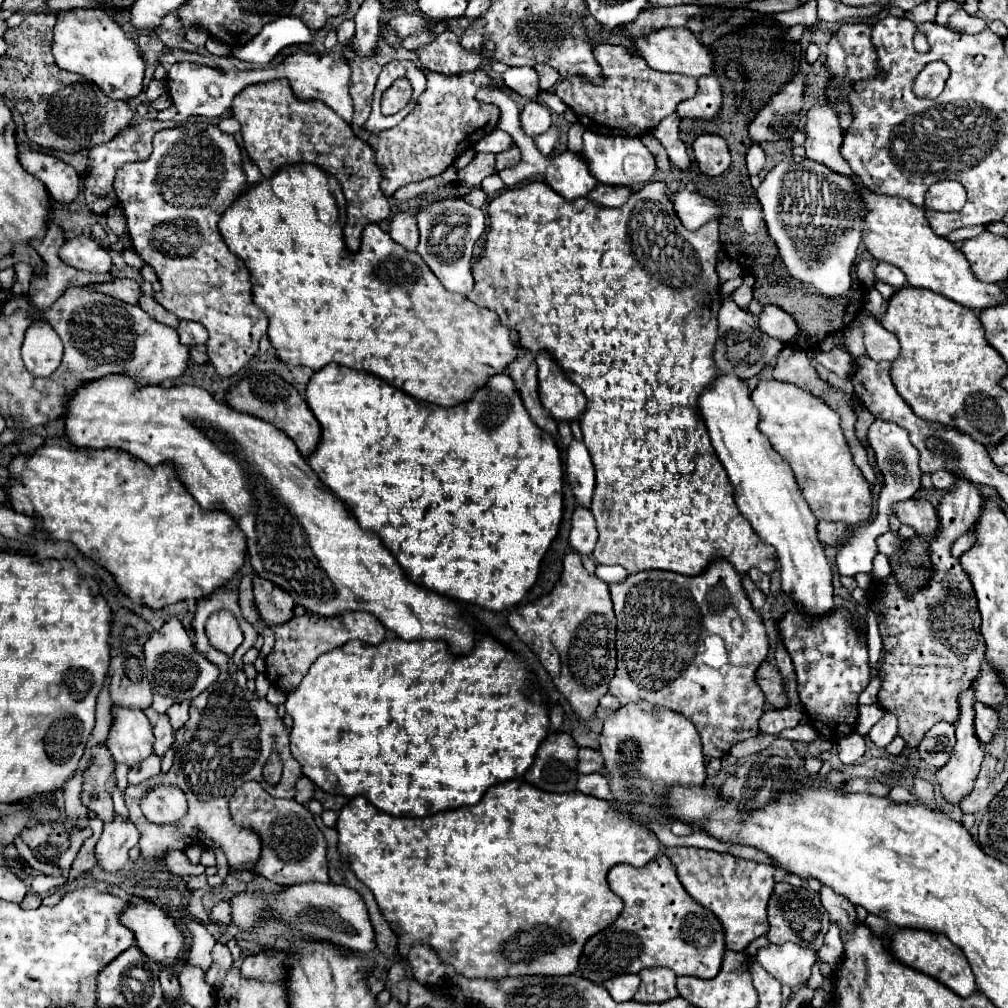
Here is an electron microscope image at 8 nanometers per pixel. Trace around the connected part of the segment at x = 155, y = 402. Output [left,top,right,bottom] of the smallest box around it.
[64,374,474,650]

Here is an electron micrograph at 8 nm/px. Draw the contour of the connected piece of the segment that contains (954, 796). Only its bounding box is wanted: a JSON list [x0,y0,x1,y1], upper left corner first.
[936,686,984,802]

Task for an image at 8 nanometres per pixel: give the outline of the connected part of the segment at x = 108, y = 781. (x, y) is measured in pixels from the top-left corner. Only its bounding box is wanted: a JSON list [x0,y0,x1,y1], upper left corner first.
[80,742,118,822]

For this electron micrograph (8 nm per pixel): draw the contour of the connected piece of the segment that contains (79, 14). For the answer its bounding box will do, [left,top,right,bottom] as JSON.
[52,8,144,100]

